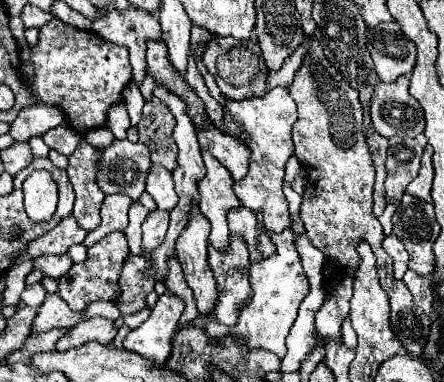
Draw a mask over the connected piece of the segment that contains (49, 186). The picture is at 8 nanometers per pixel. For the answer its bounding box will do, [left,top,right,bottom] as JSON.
[23,171,58,221]

